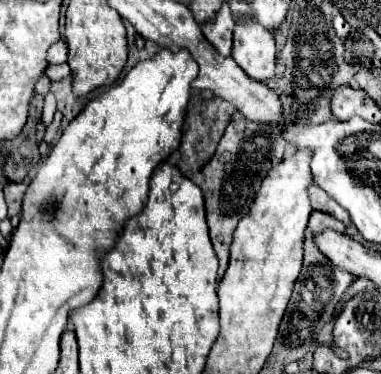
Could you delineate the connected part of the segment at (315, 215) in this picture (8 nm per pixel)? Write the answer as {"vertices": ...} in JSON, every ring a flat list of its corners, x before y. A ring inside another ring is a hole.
{"vertices":[[316,210,310,214,308,226,310,226,316,234,318,234,318,232,322,232,322,230,326,230,326,228,332,228,332,230,336,230,336,232,344,232,344,230,346,230,346,226,344,226,340,220,332,218,330,214,316,212]]}

